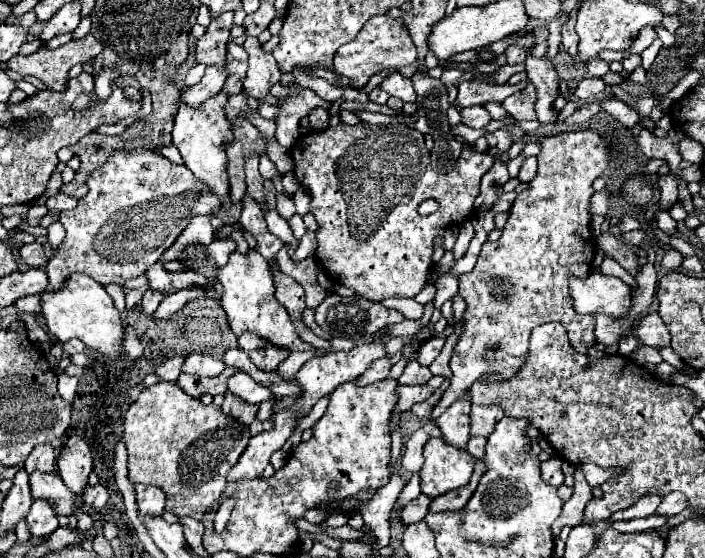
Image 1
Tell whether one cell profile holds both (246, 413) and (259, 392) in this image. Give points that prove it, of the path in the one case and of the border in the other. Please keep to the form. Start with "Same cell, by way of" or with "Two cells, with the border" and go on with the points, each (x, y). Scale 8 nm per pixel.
Two cells, with the border (227, 391), (230, 391), (233, 395), (236, 395), (237, 399), (245, 400), (250, 404), (260, 405)

